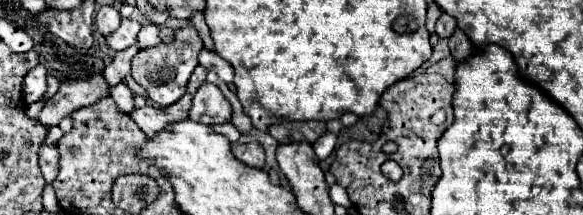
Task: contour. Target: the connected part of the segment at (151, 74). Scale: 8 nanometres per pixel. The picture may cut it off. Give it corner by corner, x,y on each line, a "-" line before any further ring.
194,25
176,29
172,43
160,43
134,55
130,63
132,79
148,91
148,97
154,103
158,103
160,107
168,107
186,93
186,83
198,65
196,57
200,49
202,49
202,39
198,37
198,31
194,29

